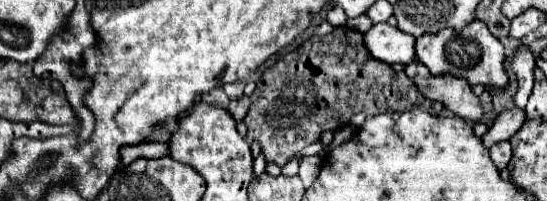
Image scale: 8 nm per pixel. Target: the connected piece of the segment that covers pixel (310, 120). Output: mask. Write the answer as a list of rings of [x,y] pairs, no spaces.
[[[340,26],[330,36],[310,38],[302,46],[298,46],[294,52],[282,56],[274,66],[270,66],[256,84],[256,90],[252,94],[252,106],[244,122],[248,126],[248,138],[260,142],[266,160],[276,162],[278,166],[284,166],[304,146],[316,142],[322,132],[326,130],[334,132],[350,124],[350,118],[358,112],[366,116],[374,116],[386,110],[402,112],[412,108],[422,108],[430,114],[438,114],[442,110],[442,104],[424,98],[418,92],[418,88],[412,86],[410,78],[406,78],[404,74],[396,74],[390,64],[374,62],[374,58],[370,58],[370,52],[366,50],[364,36],[358,30]]]

